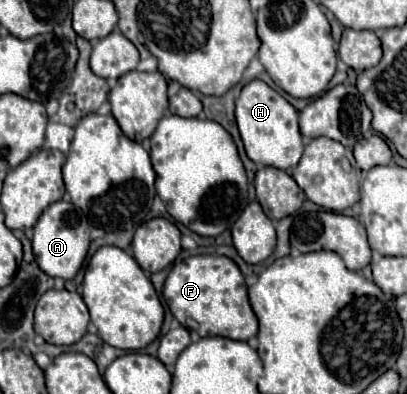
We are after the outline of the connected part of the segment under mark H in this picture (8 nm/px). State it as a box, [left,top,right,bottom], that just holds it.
[235,79,303,169]

